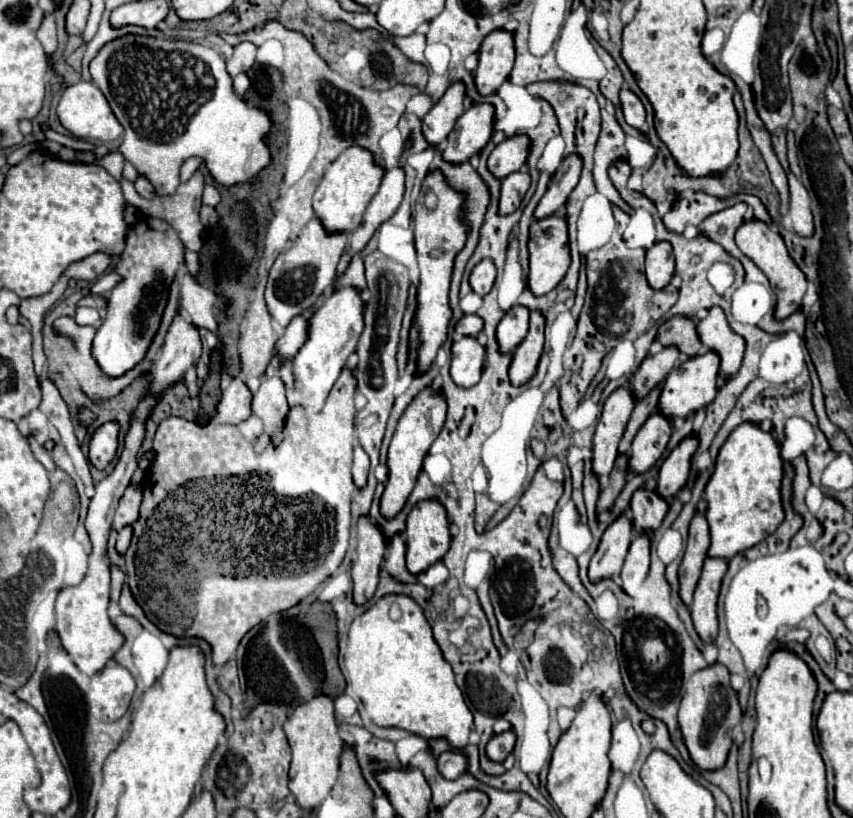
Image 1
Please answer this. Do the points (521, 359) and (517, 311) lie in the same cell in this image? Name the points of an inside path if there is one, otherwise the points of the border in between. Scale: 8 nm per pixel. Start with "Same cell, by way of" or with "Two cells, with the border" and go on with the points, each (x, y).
Two cells, with the border (511, 355), (511, 353), (514, 353), (514, 350), (524, 341), (524, 338), (527, 336), (529, 330), (530, 312)

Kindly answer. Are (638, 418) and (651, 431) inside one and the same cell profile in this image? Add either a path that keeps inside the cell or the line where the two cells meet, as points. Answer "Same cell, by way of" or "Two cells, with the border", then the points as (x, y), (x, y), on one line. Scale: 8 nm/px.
Two cells, with the border (629, 455), (632, 440), (634, 440), (640, 428), (646, 423), (646, 420), (657, 413)

